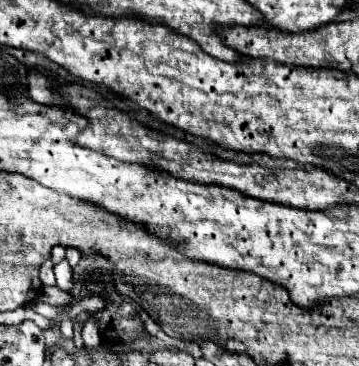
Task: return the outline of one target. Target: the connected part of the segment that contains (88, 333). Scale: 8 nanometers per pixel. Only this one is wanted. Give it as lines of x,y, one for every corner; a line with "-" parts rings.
93,321
83,325
83,339
85,339
85,349
95,349
101,345
101,337
99,337
99,329

